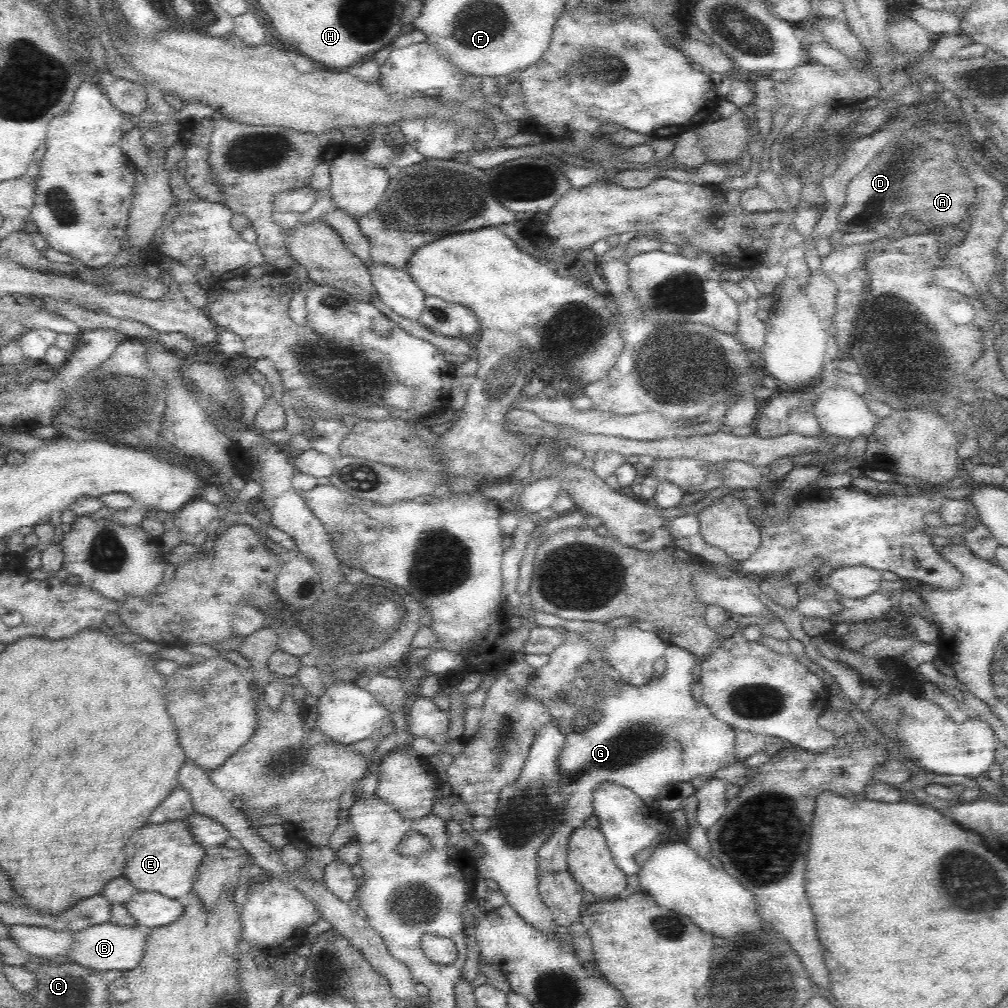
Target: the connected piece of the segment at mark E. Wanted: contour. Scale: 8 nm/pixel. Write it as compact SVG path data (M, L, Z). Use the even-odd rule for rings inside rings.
M170 820L162 824L146 824L136 830L126 844L126 864L124 874L136 891L159 892L169 899L184 900L192 891L196 872L205 855L205 847L200 846L192 834L186 820Z

